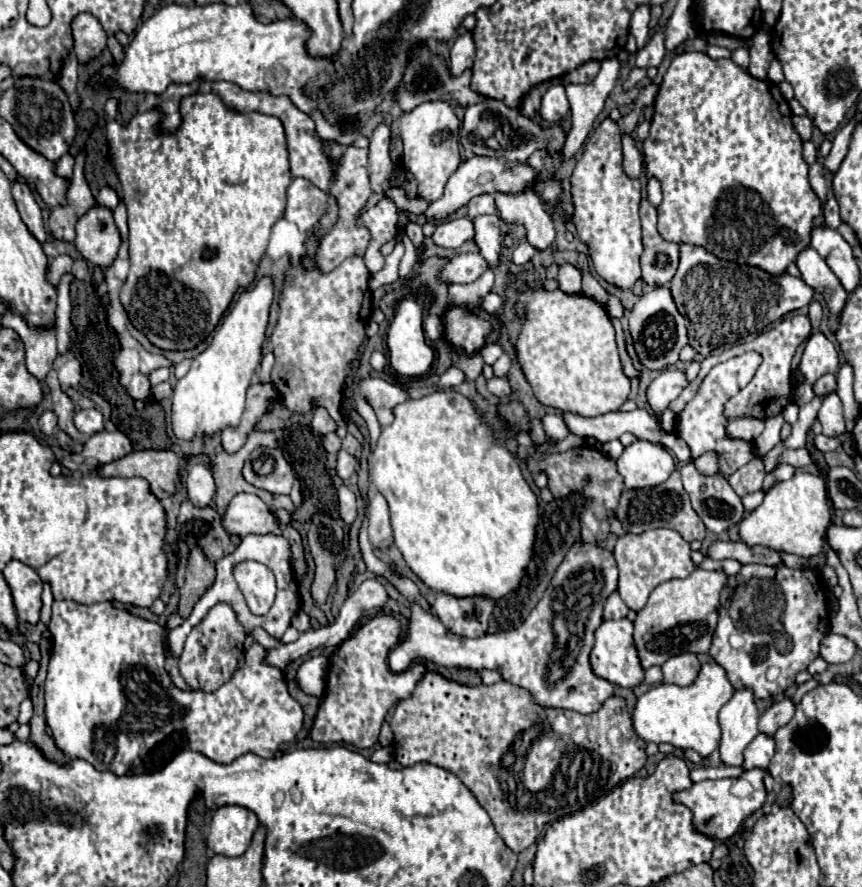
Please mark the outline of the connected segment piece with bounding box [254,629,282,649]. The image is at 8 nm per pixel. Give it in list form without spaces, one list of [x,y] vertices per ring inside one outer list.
[[[260,629],[260,633],[254,633],[254,641],[260,643],[260,645],[264,645],[266,649],[276,649],[276,647],[282,645],[278,639],[274,639],[274,637],[272,637],[270,633],[266,633],[264,629]]]

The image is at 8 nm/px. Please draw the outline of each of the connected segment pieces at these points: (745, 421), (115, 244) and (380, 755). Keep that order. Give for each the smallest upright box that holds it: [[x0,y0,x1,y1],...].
[[726,417,764,441],[74,207,120,267],[370,747,394,764]]

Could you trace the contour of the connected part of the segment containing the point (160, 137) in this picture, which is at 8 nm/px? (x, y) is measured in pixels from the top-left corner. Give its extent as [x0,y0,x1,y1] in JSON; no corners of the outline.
[108,93,292,349]

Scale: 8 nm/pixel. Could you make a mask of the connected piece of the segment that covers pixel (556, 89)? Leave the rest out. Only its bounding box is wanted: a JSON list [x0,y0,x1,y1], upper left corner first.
[539,79,570,123]

